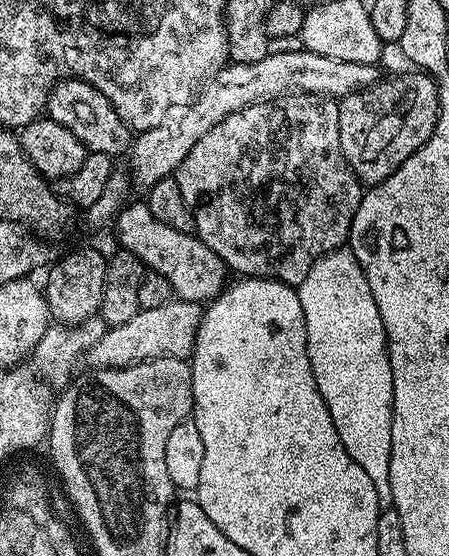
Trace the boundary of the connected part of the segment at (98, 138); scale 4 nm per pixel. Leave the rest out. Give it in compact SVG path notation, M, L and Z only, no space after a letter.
M77 77L63 78L50 89L45 113L56 124L64 124L64 128L68 128L76 140L86 145L87 151L117 156L122 153L125 155L131 149L132 131L124 124L124 120L120 120L108 96Z

